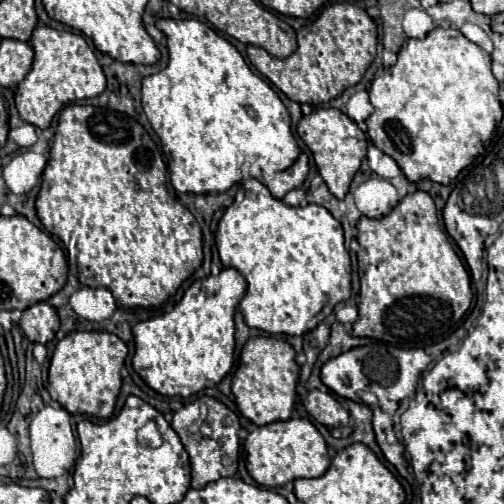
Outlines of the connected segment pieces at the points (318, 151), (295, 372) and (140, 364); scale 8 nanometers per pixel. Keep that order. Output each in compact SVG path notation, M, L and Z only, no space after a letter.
M319 108L310 116L304 116L296 128L298 136L304 140L304 144L310 148L312 158L316 162L316 168L320 176L324 178L328 190L342 200L348 192L348 186L354 178L354 174L360 168L362 158L366 156L366 138L364 132L340 110L336 108Z
M256 336L244 344L240 364L232 378L232 392L236 396L236 406L244 418L248 418L258 426L290 418L296 398L296 382L300 376L300 368L294 358L296 358L294 348L284 340Z
M224 268L218 276L206 276L192 283L172 312L138 322L132 328L136 340L134 372L162 396L188 398L216 386L234 362L234 312L244 292L246 280L240 272Z

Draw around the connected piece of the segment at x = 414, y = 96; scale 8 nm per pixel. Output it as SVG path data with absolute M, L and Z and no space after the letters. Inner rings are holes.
M438 26L432 32L428 32L424 38L420 38L420 40L408 40L406 46L402 46L400 52L398 52L398 62L394 66L386 68L384 74L378 76L372 82L372 86L370 86L370 102L374 106L374 112L366 120L368 136L370 136L370 140L374 142L374 146L378 150L382 150L384 154L388 154L390 158L394 158L398 162L400 170L404 172L404 176L410 182L432 180L432 182L438 182L438 184L450 184L460 174L460 170L470 166L485 151L486 144L493 139L497 125L503 117L503 108L500 98L498 98L498 92L500 92L500 84L498 84L498 80L490 72L490 54L484 52L478 44L470 42L468 38L464 38L458 28L440 28Z

